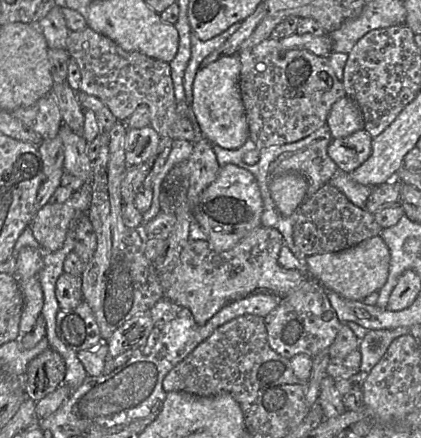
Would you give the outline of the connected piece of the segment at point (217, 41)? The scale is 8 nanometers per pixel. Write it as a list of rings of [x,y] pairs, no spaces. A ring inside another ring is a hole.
[[[236,22],[231,25],[227,30],[222,32],[221,34],[207,40],[200,40],[197,35],[192,31],[191,32],[191,57],[187,68],[185,70],[184,78],[183,78],[183,87],[185,91],[185,98],[187,103],[191,104],[192,102],[192,88],[195,75],[199,68],[201,67],[201,63],[203,60],[208,57],[211,53],[213,53],[216,49],[218,49],[224,42],[241,26],[241,22]]]

